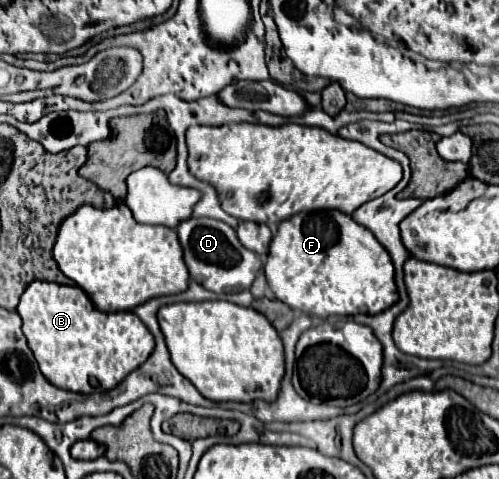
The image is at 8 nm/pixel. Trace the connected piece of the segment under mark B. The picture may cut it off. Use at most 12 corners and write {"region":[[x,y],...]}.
{"region":[[34,281],[18,315],[42,375],[114,389],[154,337],[76,285]]}

